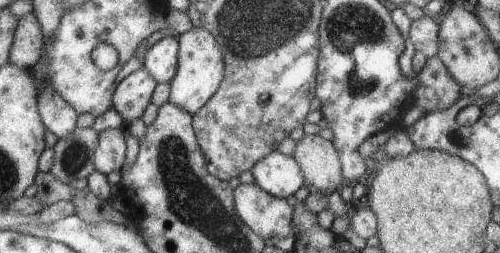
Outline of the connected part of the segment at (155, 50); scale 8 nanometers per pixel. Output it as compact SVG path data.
M163 37L155 42L144 55L144 67L156 84L170 84L177 68L178 40Z

